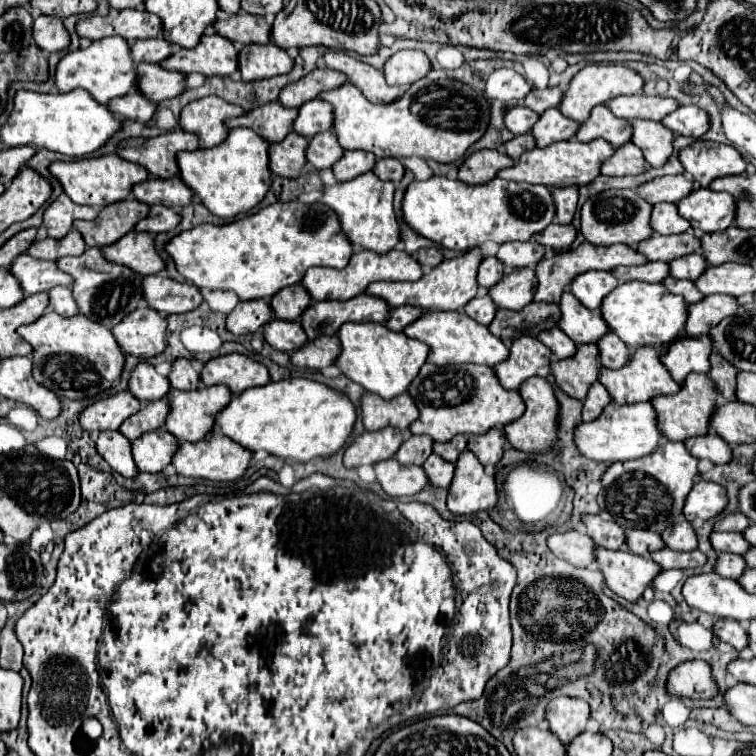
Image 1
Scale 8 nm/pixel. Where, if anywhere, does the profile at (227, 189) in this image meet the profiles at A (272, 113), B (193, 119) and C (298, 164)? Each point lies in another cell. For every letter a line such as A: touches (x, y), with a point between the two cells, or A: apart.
A: touches (252, 130)
B: touches (217, 144)
C: touches (269, 160)

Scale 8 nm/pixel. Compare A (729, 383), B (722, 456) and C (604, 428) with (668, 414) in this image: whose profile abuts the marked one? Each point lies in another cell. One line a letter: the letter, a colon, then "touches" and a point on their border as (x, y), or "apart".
A: touches (715, 385)
B: touches (697, 436)
C: touches (658, 420)

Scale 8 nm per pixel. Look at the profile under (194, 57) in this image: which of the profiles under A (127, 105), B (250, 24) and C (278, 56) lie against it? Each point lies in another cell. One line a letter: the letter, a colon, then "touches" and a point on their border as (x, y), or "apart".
A: apart
B: touches (228, 39)
C: touches (237, 59)

